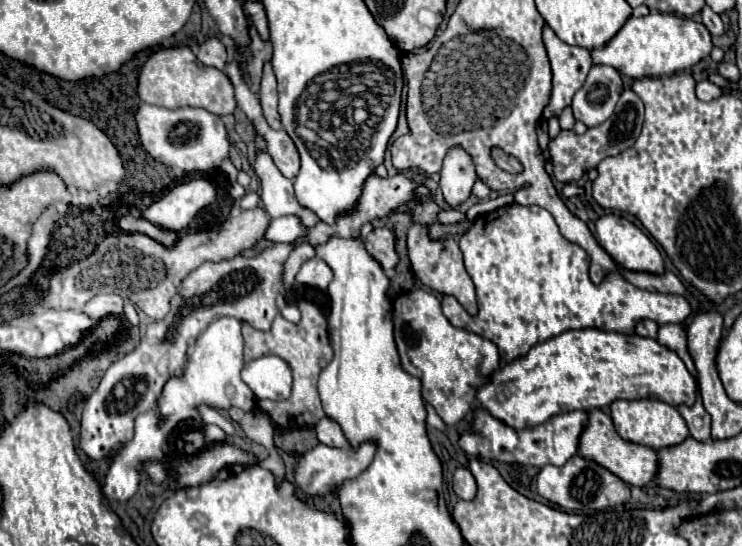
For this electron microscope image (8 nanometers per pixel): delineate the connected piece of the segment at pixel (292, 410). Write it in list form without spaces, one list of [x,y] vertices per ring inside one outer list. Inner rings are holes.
[[[312,302],[300,304],[302,318],[298,324],[292,324],[284,320],[282,316],[276,316],[272,322],[272,328],[268,332],[254,330],[248,326],[248,322],[242,322],[242,334],[244,334],[244,358],[250,362],[252,358],[260,358],[264,354],[276,354],[288,362],[294,378],[292,396],[284,402],[260,402],[260,410],[272,418],[272,422],[278,428],[290,428],[290,426],[314,426],[324,416],[324,410],[320,406],[316,382],[322,372],[322,368],[332,360],[332,346],[328,340],[328,322],[326,316],[314,306]],[[298,416],[312,416],[312,418],[298,418]]]

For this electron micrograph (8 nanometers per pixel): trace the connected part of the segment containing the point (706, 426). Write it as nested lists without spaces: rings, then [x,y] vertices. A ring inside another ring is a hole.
[[[696,398],[696,402],[692,406],[678,406],[678,412],[686,420],[686,424],[690,428],[690,436],[694,440],[698,440],[698,442],[710,440],[710,418],[708,418],[708,412],[704,410],[700,398]]]

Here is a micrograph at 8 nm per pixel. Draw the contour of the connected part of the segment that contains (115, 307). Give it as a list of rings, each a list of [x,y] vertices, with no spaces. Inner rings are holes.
[[[98,294],[90,298],[84,306],[82,312],[90,316],[94,322],[104,318],[106,314],[122,314],[122,298],[118,294]]]

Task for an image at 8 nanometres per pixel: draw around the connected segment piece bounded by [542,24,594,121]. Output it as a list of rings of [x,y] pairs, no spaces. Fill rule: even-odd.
[[[548,24],[542,30],[542,40],[554,74],[552,98],[543,111],[543,118],[548,121],[552,114],[560,114],[566,106],[572,104],[572,96],[584,84],[594,62],[586,48],[570,48],[554,34]]]

